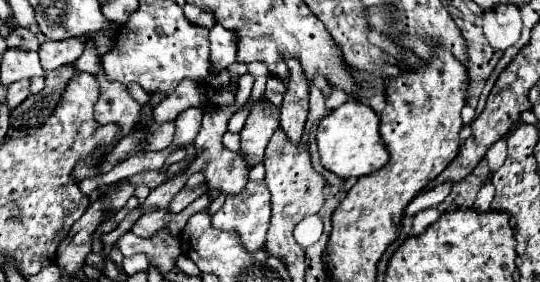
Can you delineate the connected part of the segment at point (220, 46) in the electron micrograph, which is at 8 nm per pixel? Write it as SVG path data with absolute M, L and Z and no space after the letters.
M213 25L209 33L209 43L211 43L211 67L215 71L225 69L235 61L235 43L237 43L235 31Z

